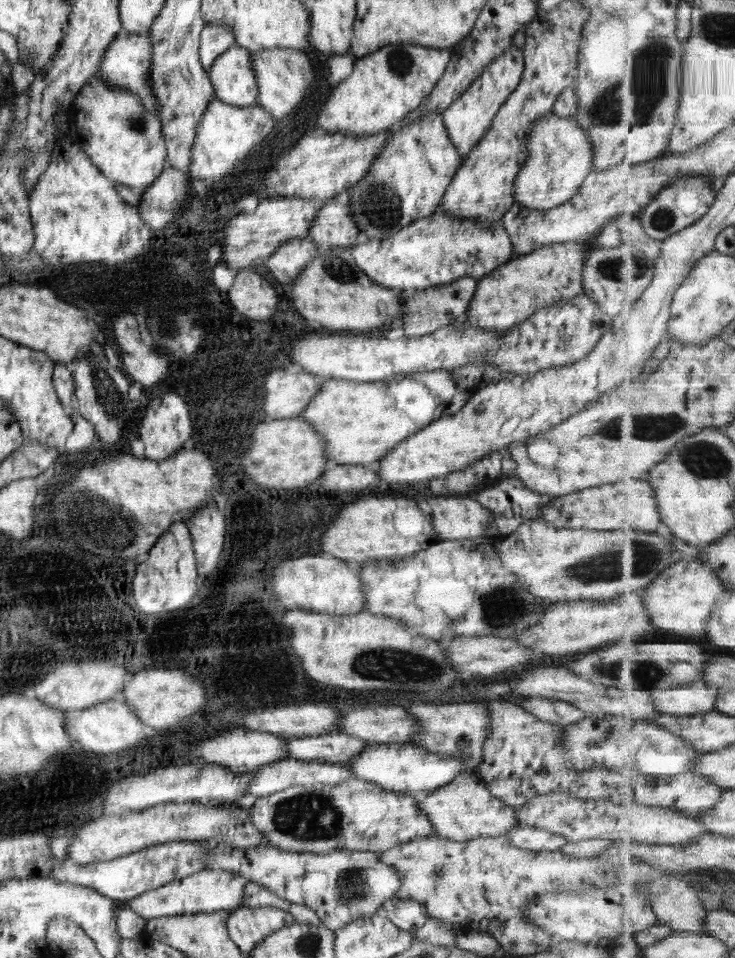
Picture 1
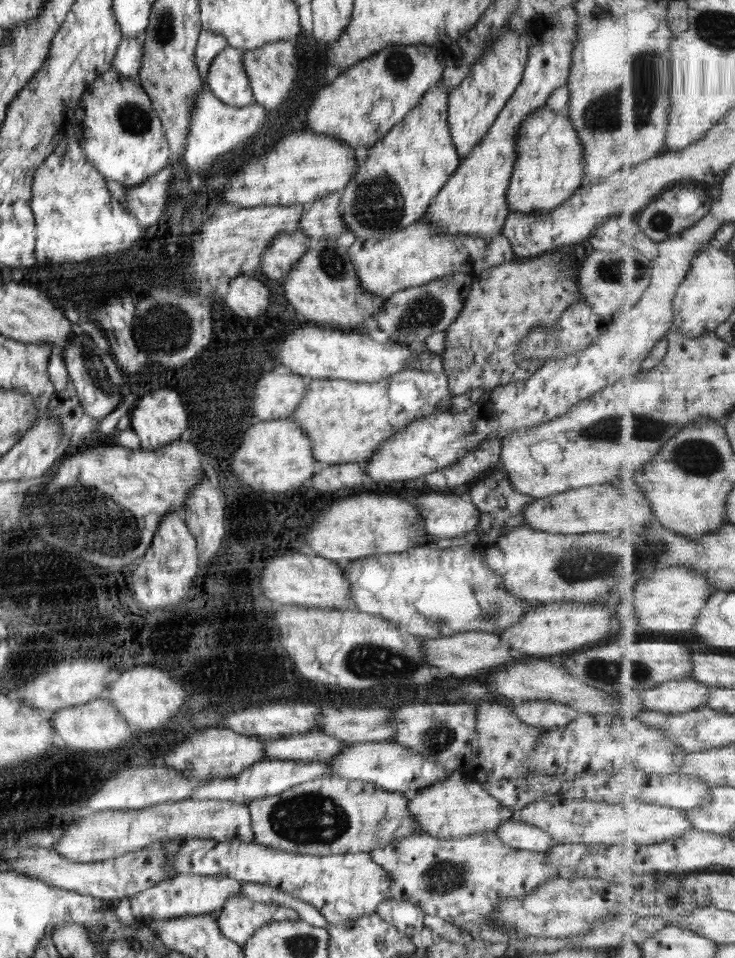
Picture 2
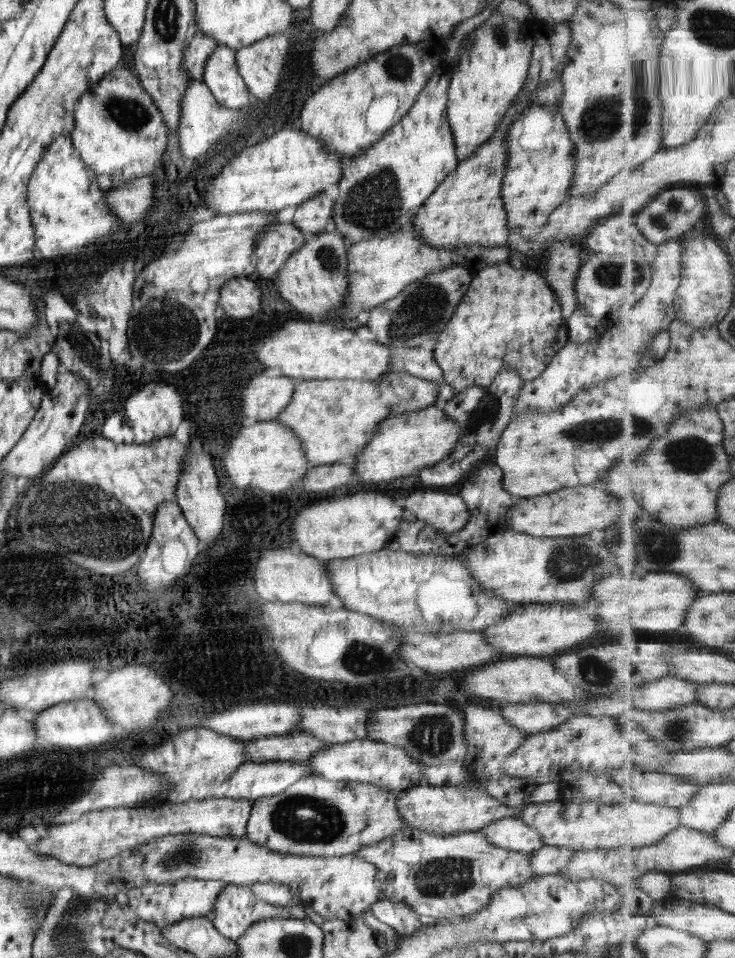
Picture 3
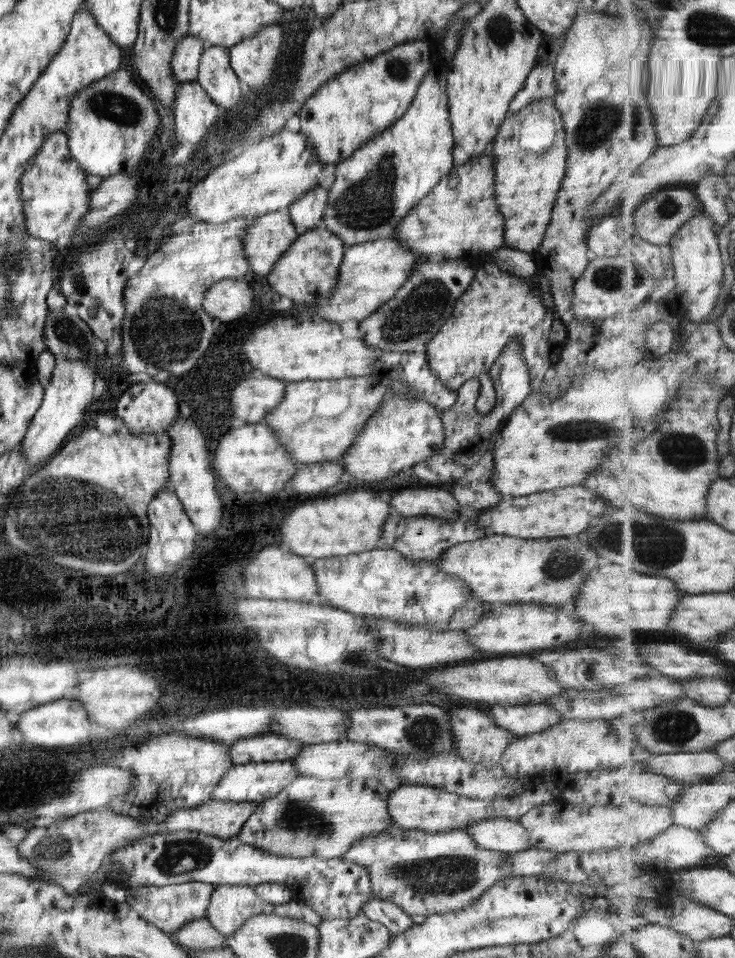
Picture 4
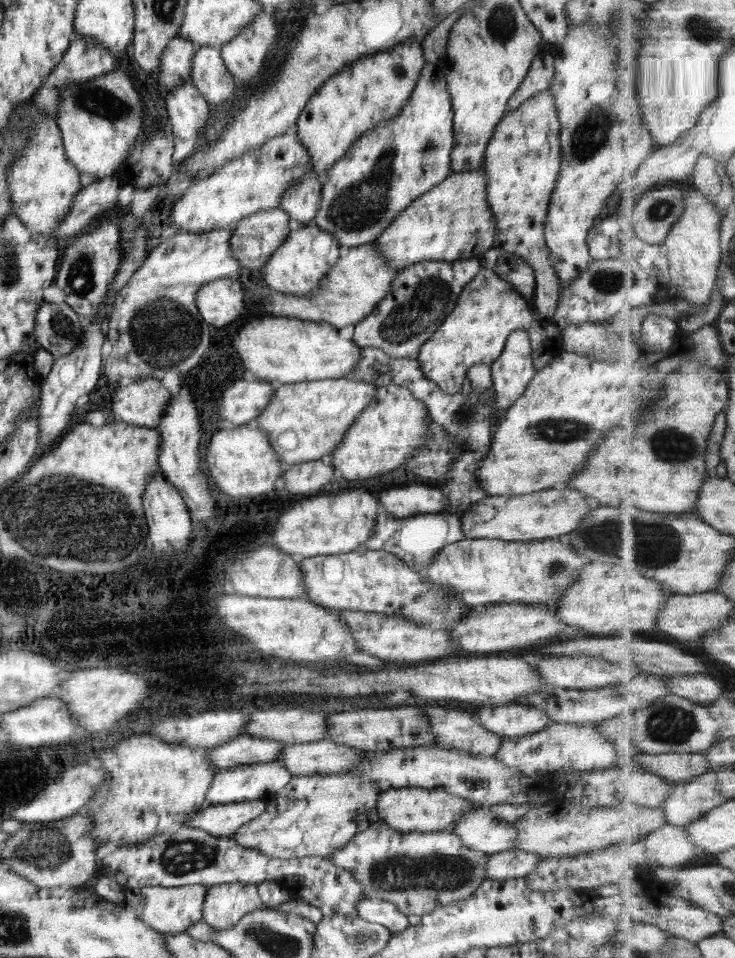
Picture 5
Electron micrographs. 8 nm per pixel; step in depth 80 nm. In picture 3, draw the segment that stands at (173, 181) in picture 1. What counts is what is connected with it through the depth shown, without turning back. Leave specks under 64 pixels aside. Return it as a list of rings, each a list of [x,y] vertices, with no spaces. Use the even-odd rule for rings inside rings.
[[[146,175],[129,183],[111,182],[109,191],[103,191],[110,211],[127,223],[140,222],[149,214],[153,204],[153,176]]]

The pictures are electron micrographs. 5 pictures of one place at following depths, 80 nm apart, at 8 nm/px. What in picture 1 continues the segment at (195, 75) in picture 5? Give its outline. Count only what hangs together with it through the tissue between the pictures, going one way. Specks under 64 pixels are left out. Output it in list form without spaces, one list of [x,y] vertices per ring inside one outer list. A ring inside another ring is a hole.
[[[231,46],[215,58],[207,71],[214,98],[236,108],[255,104],[258,90],[250,51]]]

